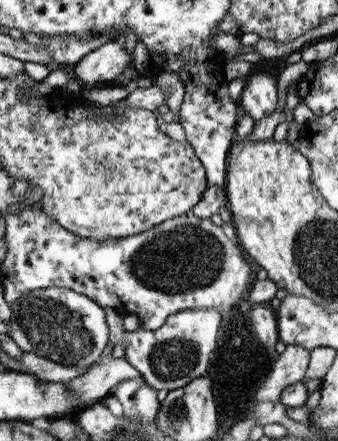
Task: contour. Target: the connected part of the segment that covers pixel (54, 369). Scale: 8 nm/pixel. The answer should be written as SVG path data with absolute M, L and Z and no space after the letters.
M22 351L20 360L28 368L28 372L32 372L43 381L67 383L68 380L72 380L82 374L82 372L85 372L78 366L64 366L26 351Z

